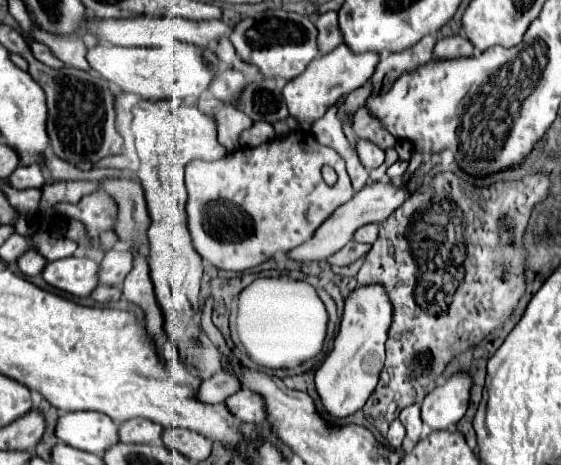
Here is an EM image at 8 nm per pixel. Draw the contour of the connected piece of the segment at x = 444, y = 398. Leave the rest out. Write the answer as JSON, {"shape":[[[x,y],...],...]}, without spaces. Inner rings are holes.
{"shape":[[[457,371],[441,387],[435,387],[435,391],[425,395],[421,403],[423,423],[429,425],[433,431],[455,425],[467,411],[471,385],[471,373]]]}

